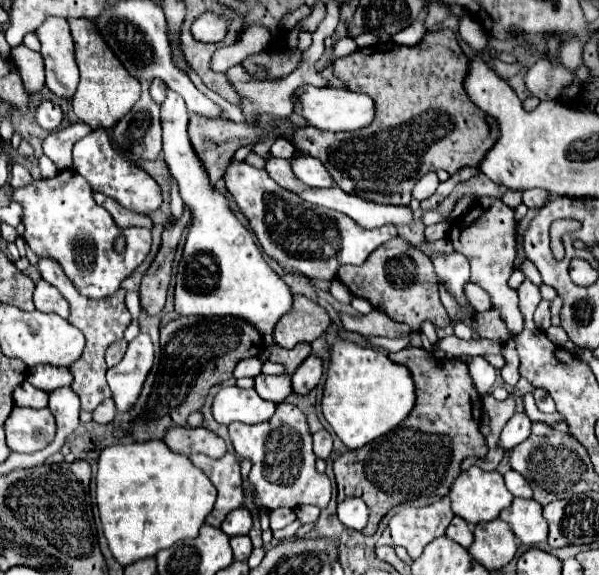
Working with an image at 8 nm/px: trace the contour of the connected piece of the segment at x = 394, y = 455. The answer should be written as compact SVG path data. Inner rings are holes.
M412 345L398 353L390 353L390 359L412 371L418 391L414 411L392 433L364 445L360 455L342 455L333 463L337 503L346 497L360 497L368 505L370 517L362 535L374 535L380 519L394 505L416 497L448 495L452 479L460 473L462 461L466 457L484 459L488 453L484 435L480 433L482 397L462 359L438 361L422 347Z

